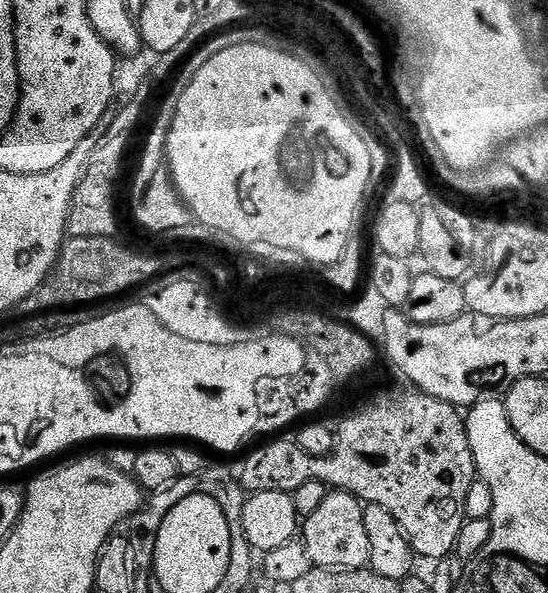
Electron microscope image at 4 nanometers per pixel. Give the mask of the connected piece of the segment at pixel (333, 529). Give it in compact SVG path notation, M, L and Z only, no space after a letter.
M331 490L313 516L302 519L301 541L303 547L309 552L309 560L312 567L320 570L361 570L370 567L369 560L369 536L365 532L365 516L363 515L364 503L354 498L344 490Z

